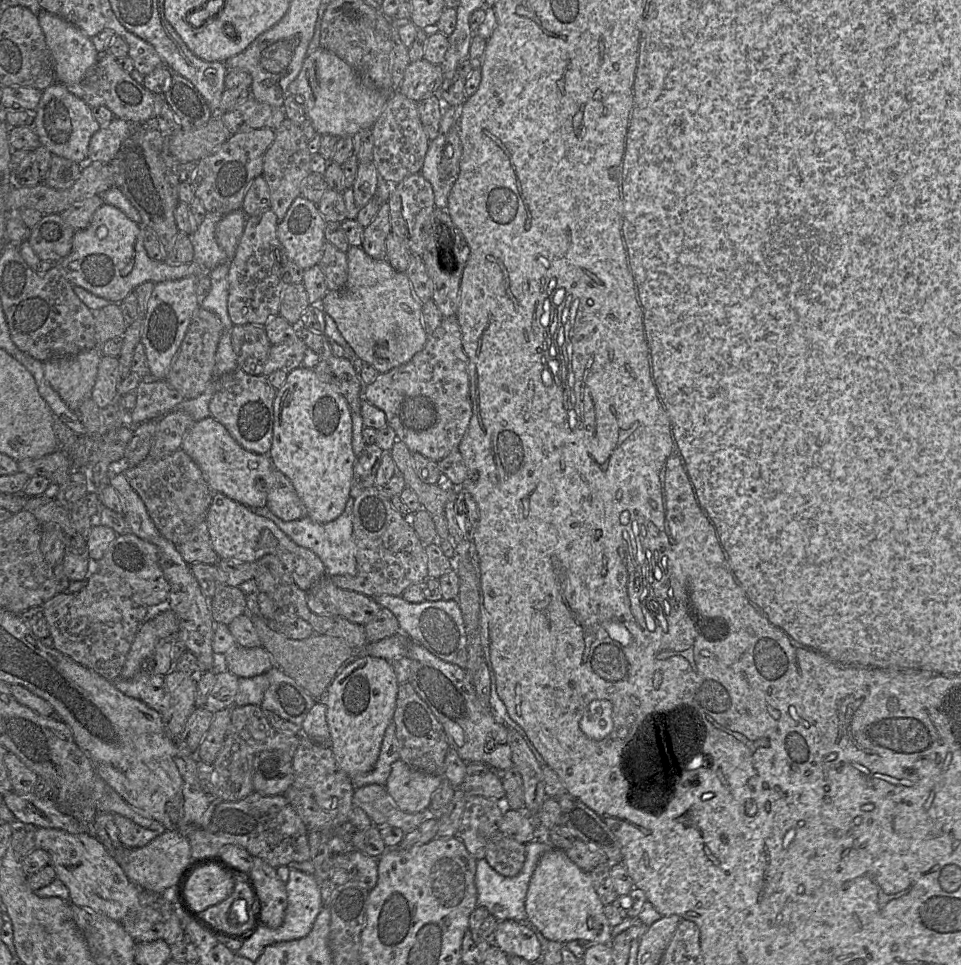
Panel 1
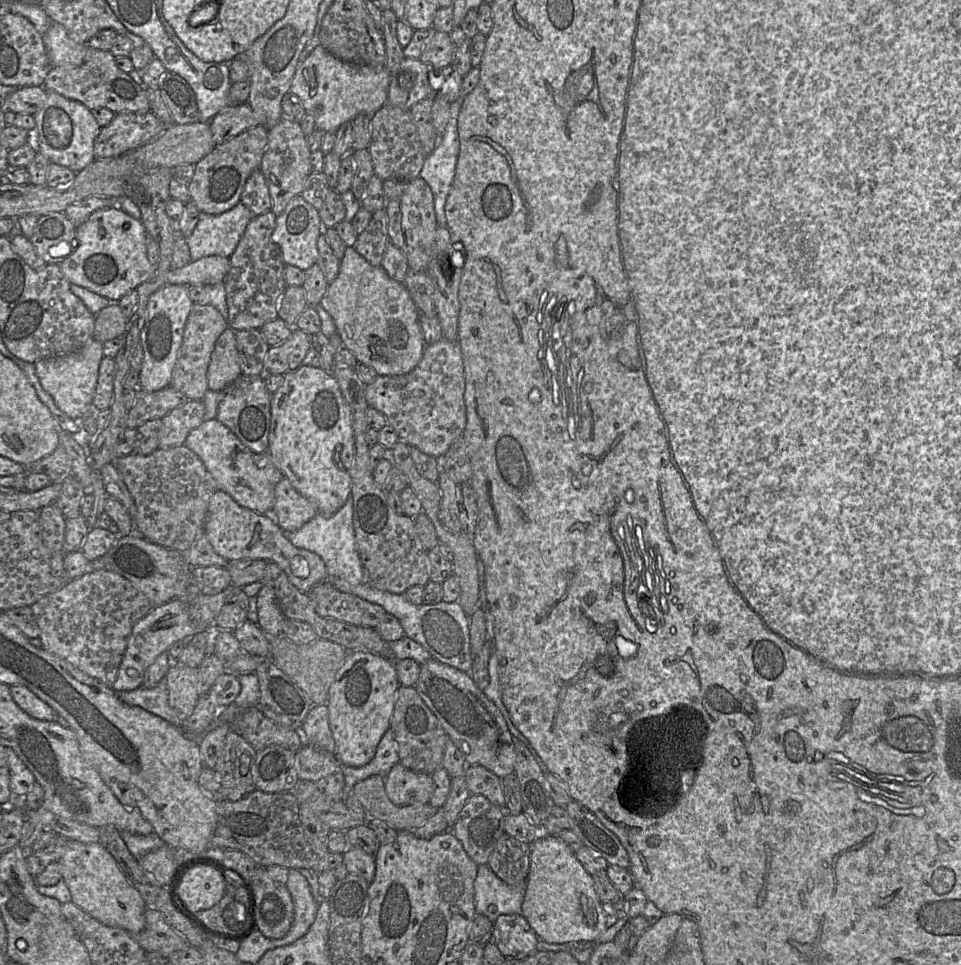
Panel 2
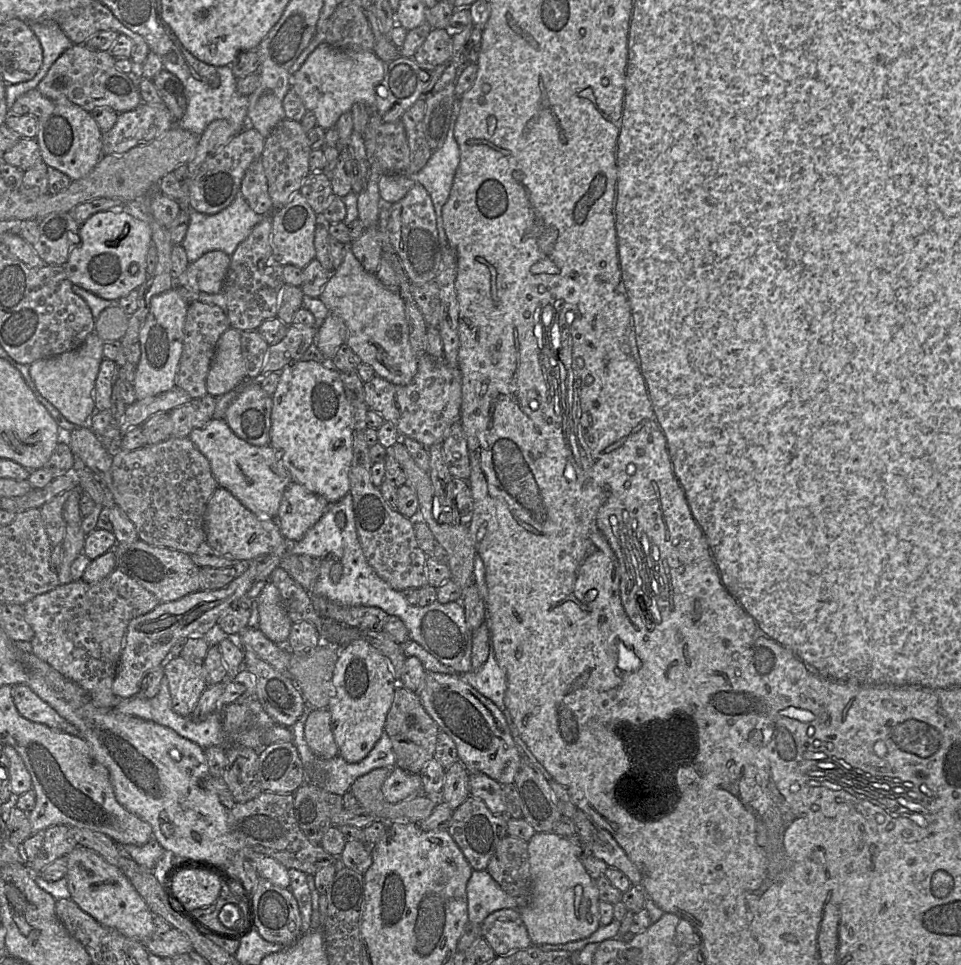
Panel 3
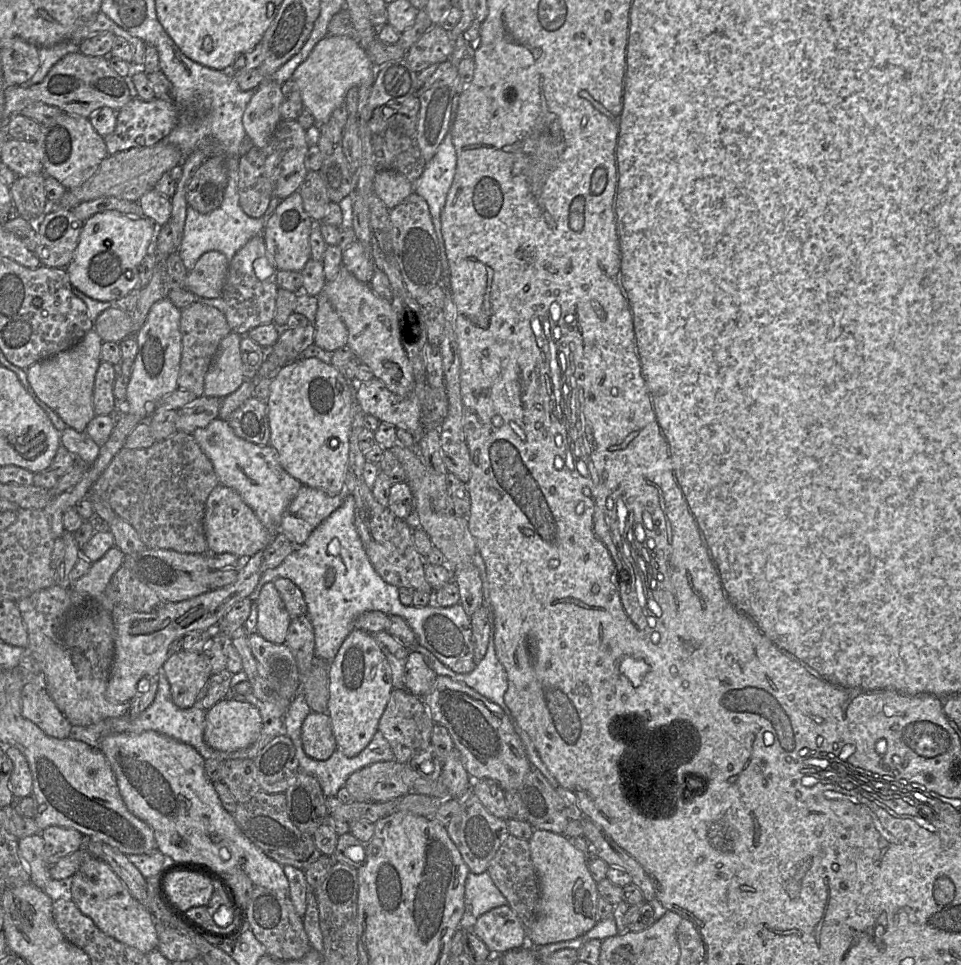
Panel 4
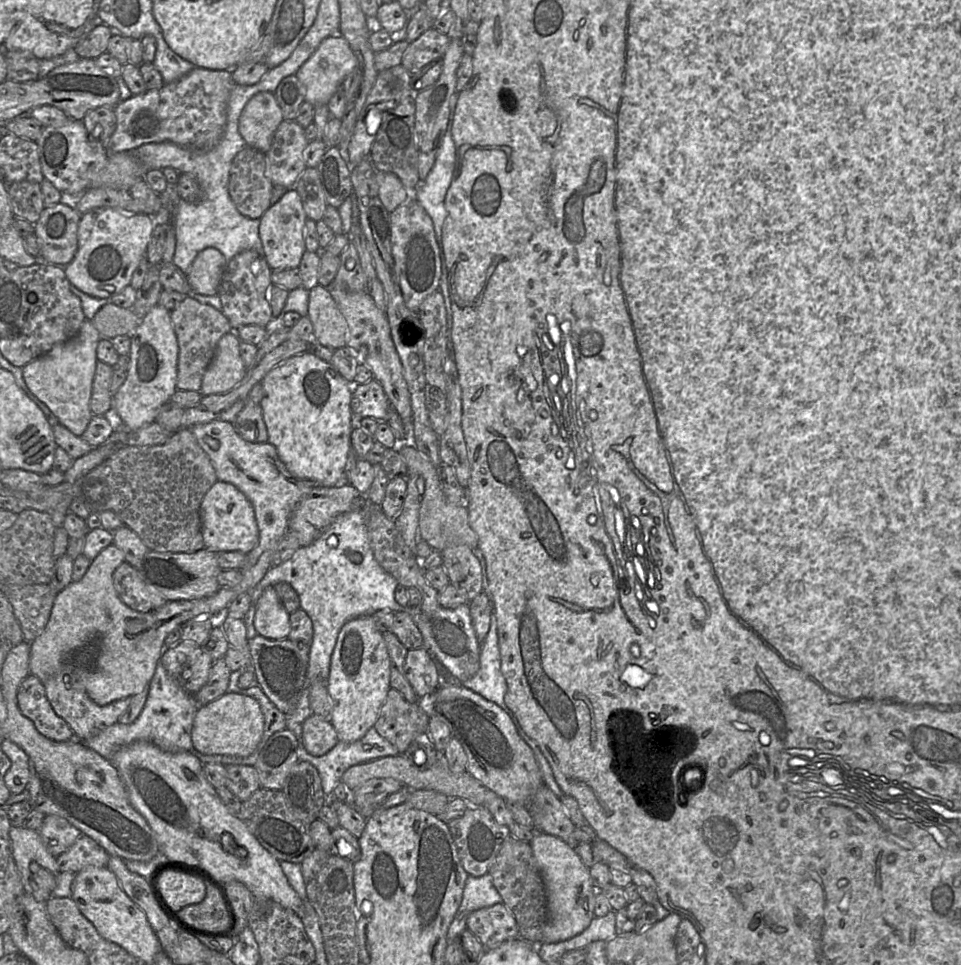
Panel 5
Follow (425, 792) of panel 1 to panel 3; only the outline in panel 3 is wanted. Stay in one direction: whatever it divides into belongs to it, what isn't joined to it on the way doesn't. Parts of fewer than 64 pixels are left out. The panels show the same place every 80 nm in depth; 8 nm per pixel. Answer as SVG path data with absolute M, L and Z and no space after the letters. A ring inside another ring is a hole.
M394 767L384 781L381 792L389 803L398 803L422 793L423 783L419 774Z

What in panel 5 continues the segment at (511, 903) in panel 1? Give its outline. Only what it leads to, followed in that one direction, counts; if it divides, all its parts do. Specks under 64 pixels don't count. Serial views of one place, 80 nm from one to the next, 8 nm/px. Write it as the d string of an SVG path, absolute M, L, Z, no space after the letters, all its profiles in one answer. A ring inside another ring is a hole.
M489 873L480 877L469 875L465 882L461 904L448 929L447 940L454 940L467 929L467 918L470 913L502 902Z

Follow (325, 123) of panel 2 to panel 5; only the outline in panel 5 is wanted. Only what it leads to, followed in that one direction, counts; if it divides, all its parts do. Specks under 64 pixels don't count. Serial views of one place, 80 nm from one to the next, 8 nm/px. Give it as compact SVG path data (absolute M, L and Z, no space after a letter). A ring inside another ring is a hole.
M341 34L325 38L295 74L305 86L305 101L313 106L327 105L357 65L357 56Z

